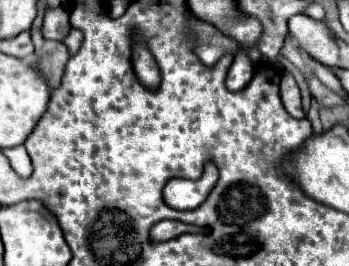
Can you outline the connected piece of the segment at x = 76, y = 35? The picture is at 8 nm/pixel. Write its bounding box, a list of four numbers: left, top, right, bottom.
[63,29,83,55]

